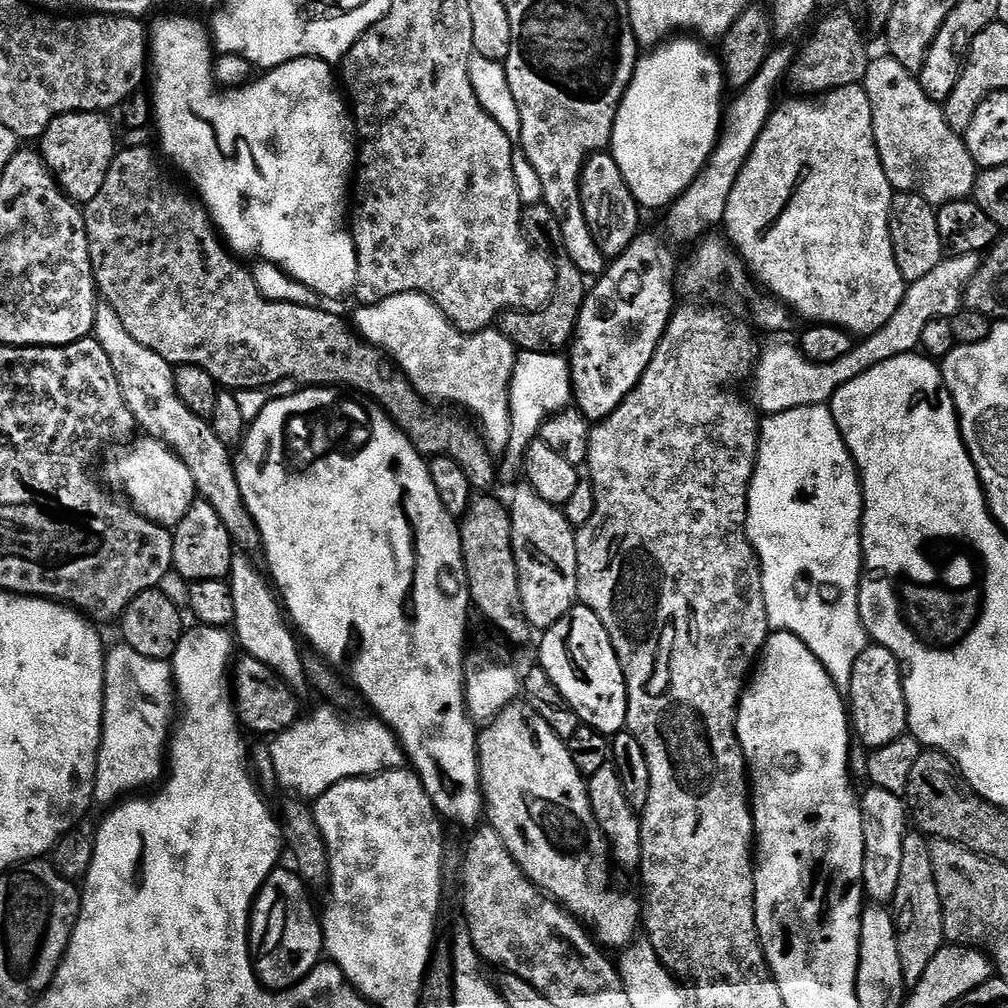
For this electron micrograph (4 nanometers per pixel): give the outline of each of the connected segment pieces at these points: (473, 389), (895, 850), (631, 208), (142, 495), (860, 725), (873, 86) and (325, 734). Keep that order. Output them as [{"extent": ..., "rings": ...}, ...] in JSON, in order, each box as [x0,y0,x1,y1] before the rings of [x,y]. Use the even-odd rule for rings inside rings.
[{"extent":[352,292,518,456],"rings":[[[403,292],[402,294],[394,294],[390,298],[385,300],[379,300],[376,304],[366,304],[357,307],[357,312],[353,314],[352,320],[356,325],[354,325],[355,331],[358,333],[361,340],[366,341],[371,344],[373,348],[380,349],[384,353],[385,357],[399,371],[405,376],[412,385],[419,396],[423,396],[425,401],[437,402],[436,400],[441,400],[441,405],[452,406],[448,404],[461,404],[464,408],[469,408],[470,411],[478,415],[478,418],[485,429],[482,432],[482,439],[485,443],[485,447],[488,449],[489,453],[494,456],[498,456],[501,453],[503,455],[509,446],[510,434],[512,433],[512,423],[510,422],[510,412],[509,412],[509,386],[512,381],[512,371],[516,365],[516,357],[518,355],[518,349],[515,344],[510,343],[503,334],[498,330],[485,330],[482,332],[461,332],[460,329],[455,328],[450,321],[446,318],[446,314],[443,310],[430,299],[429,296],[423,296],[421,292]]]},{"extent":[859,786,910,906],"rings":[[[871,786],[865,788],[859,797],[860,810],[864,813],[864,891],[869,901],[884,906],[898,889],[903,840],[910,828],[910,816],[905,801],[897,793]]]},{"extent":[580,151,642,258],"rings":[[[611,151],[595,152],[585,160],[580,176],[580,196],[589,234],[598,250],[606,258],[621,256],[641,235],[642,208],[630,194],[630,186],[626,186],[626,178],[622,178],[622,170],[618,170],[618,162]]]},{"extent":[112,439,198,526],"rings":[[[133,439],[127,445],[129,448],[112,464],[112,476],[129,496],[127,499],[131,507],[141,516],[161,526],[175,526],[182,522],[182,518],[186,518],[186,510],[190,510],[190,506],[198,499],[194,474],[186,470],[186,462],[179,460],[175,452],[161,440],[143,439]]]},{"extent":[846,643,908,749],"rings":[[[873,643],[854,662],[852,677],[846,689],[846,700],[850,705],[850,724],[860,735],[865,749],[881,748],[908,732],[908,711],[904,698],[904,684],[900,664],[890,650]]]},{"extent":[862,54,976,206],"rings":[[[881,54],[869,63],[862,87],[870,98],[878,154],[893,189],[918,194],[933,206],[969,199],[976,186],[976,164],[961,133],[950,130],[943,107],[921,93],[919,79],[893,56]]]},{"extent":[260,708,406,802],"rings":[[[320,708],[317,712],[301,715],[295,724],[291,724],[286,730],[277,732],[271,737],[272,744],[272,764],[264,760],[260,764],[260,772],[268,776],[273,772],[276,780],[288,792],[293,792],[293,797],[304,802],[314,802],[330,786],[334,786],[343,780],[359,780],[361,776],[377,776],[379,772],[389,770],[400,770],[405,767],[406,757],[400,741],[396,739],[392,729],[385,728],[379,722],[372,724],[355,724],[352,720],[347,720],[340,712],[335,712],[332,708]]]}]

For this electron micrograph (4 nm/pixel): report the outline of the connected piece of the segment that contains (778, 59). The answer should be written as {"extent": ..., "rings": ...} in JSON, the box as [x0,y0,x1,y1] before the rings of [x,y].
{"extent":[667,47,794,244],"rings":[[[773,47],[772,52],[762,62],[762,70],[754,77],[750,86],[739,89],[735,93],[736,101],[727,105],[722,117],[720,139],[716,141],[716,149],[712,152],[707,166],[694,178],[694,182],[681,194],[675,204],[667,209],[668,236],[676,244],[684,244],[687,240],[696,242],[705,234],[711,233],[712,228],[721,223],[726,214],[726,202],[730,198],[730,190],[734,190],[734,182],[746,166],[750,158],[750,150],[758,142],[766,122],[772,117],[776,100],[776,87],[785,83],[788,70],[794,59],[793,49]]]}

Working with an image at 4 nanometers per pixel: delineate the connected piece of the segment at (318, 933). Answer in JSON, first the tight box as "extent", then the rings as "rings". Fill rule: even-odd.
{"extent":[250,870,324,990],"rings":[[[277,870],[268,875],[250,917],[252,967],[269,990],[287,990],[305,980],[321,963],[324,952],[324,931],[320,929],[317,909],[315,912],[308,901],[305,881],[292,872]]]}

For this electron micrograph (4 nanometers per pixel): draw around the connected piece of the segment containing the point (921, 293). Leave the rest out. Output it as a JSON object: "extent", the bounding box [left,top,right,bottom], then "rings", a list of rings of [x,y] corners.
{"extent":[750,252,981,416],"rings":[[[975,252],[952,254],[934,266],[926,278],[911,281],[904,289],[898,310],[894,310],[894,318],[890,318],[890,322],[886,322],[886,326],[882,326],[882,330],[873,336],[863,337],[853,343],[850,354],[846,354],[846,358],[838,358],[838,362],[810,362],[799,347],[792,345],[791,348],[788,344],[776,344],[765,352],[763,349],[750,376],[751,399],[755,407],[761,413],[773,416],[786,410],[798,410],[802,406],[828,404],[832,395],[846,386],[846,382],[854,382],[858,374],[866,374],[866,370],[895,356],[909,355],[919,345],[926,322],[951,318],[961,311],[964,292],[980,268],[980,262],[981,257]]]}

